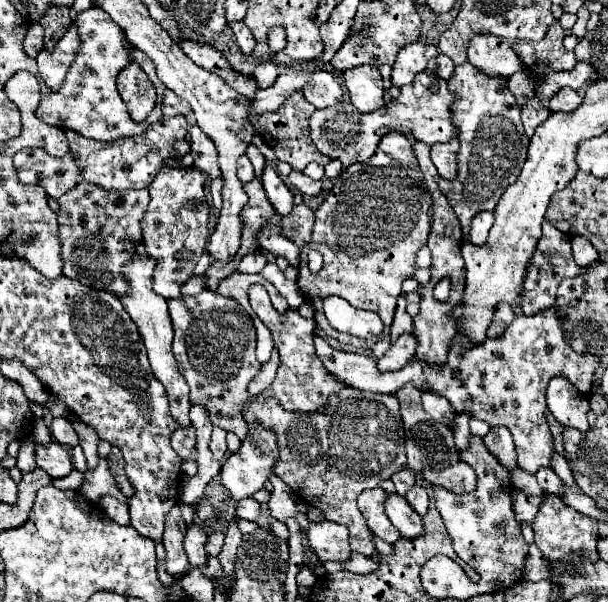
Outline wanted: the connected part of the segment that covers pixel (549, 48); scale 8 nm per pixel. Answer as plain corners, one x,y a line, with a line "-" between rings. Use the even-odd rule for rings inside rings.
553,21
541,41
515,41
511,49
525,65
525,73
535,81
553,71
569,71
577,59
573,51
563,47
565,31
559,21

